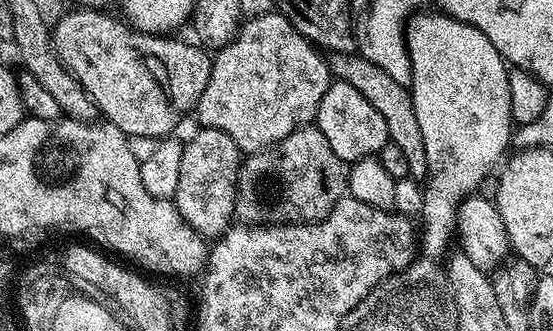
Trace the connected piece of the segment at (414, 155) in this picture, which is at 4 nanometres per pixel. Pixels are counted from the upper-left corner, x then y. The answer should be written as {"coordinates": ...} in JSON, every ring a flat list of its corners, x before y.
{"coordinates":[[330,53,328,57,330,72,337,80,348,83,384,115,384,123,388,123,389,144,400,147,408,159,408,171,415,179,426,177,428,159,424,155,424,135,420,135,420,122,416,120,416,107,410,98,410,91,407,86,396,83,396,79,391,79,385,71,380,71,368,59,354,53]]}

